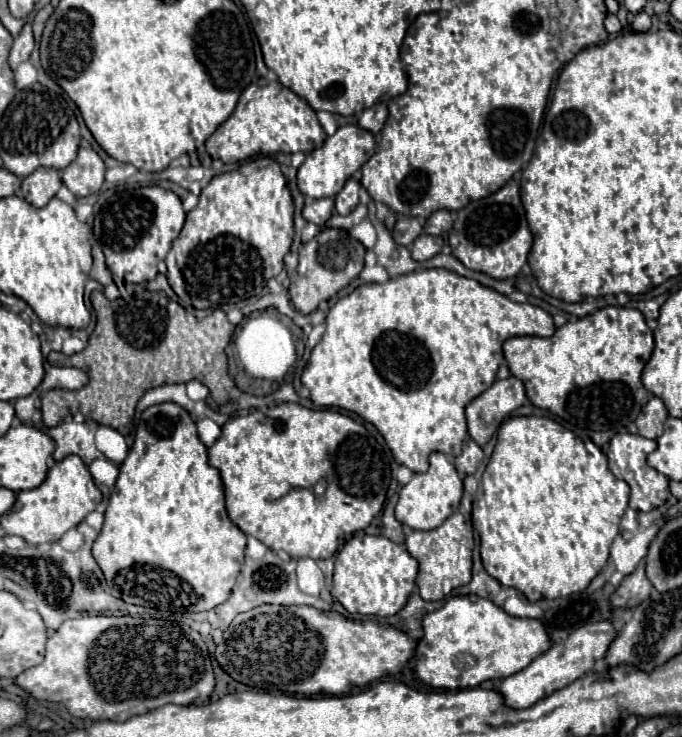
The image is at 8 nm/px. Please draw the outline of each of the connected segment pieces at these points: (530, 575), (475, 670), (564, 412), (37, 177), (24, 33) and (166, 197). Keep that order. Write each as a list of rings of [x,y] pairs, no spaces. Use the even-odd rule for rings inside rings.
[[[510,417],[502,423],[496,433],[496,447],[494,453],[484,469],[482,475],[481,493],[478,495],[472,510],[472,521],[474,528],[480,535],[480,555],[484,569],[496,579],[500,581],[504,587],[514,587],[520,593],[526,595],[528,601],[540,601],[540,599],[558,599],[558,597],[566,597],[578,591],[584,591],[590,581],[600,573],[600,569],[606,565],[608,555],[610,555],[610,545],[614,543],[614,539],[620,533],[620,519],[628,507],[628,495],[630,488],[622,480],[616,479],[610,471],[608,471],[607,457],[603,451],[592,441],[584,441],[580,437],[562,427],[560,423],[556,423],[554,419],[548,417]]]
[[[466,595],[466,597],[450,597],[440,609],[428,613],[422,619],[424,637],[416,647],[416,675],[434,689],[458,691],[478,687],[490,679],[506,679],[524,667],[528,667],[538,655],[550,649],[550,635],[544,629],[544,623],[538,619],[520,619],[508,615],[502,607],[494,605],[488,599]]]
[[[604,307],[592,315],[568,321],[552,337],[510,337],[504,357],[514,377],[526,385],[528,399],[570,425],[604,431],[626,431],[648,403],[640,381],[644,361],[650,359],[654,337],[638,309]]]
[[[40,167],[22,179],[22,197],[34,207],[44,207],[52,197],[56,197],[60,187],[60,173],[56,169]]]
[[[24,23],[22,31],[18,33],[18,37],[14,39],[14,45],[12,45],[12,51],[10,51],[10,67],[16,69],[22,61],[28,61],[30,53],[34,49],[34,37],[32,37],[32,25],[30,23]]]
[[[126,187],[114,191],[94,215],[94,237],[100,243],[106,265],[126,283],[146,283],[158,275],[158,263],[168,255],[172,241],[184,225],[180,197],[162,187]]]

